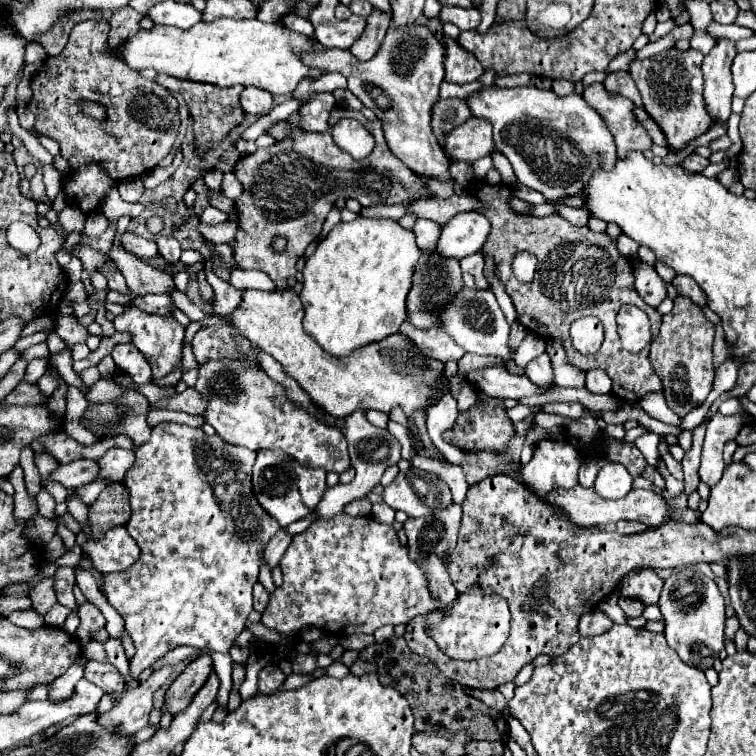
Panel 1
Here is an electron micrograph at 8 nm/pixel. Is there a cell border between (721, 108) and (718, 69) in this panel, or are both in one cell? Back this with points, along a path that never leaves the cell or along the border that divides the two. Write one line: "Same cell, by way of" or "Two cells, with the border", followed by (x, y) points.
Same cell, by way of (721, 89)

